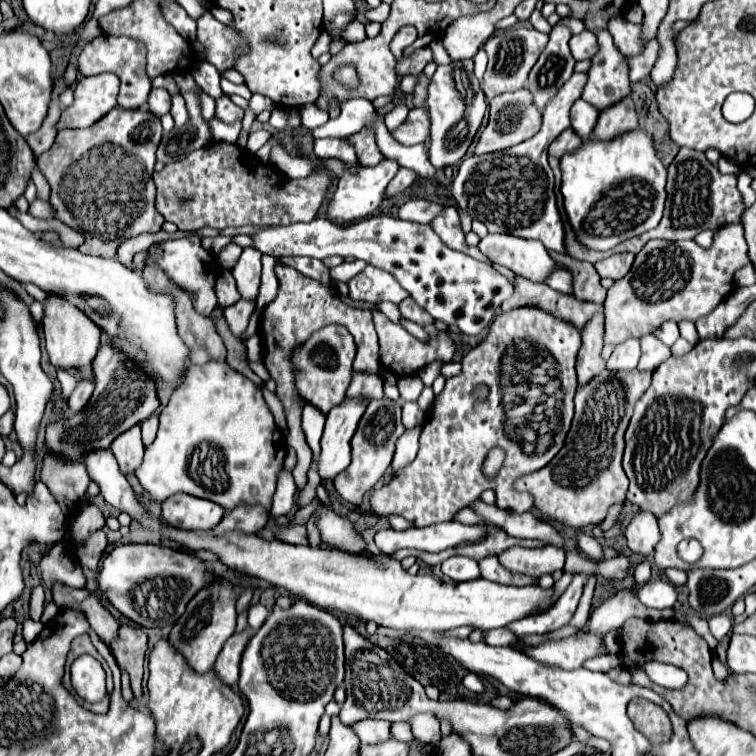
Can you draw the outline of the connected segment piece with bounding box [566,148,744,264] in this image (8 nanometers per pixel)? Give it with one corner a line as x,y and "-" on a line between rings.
680,148
680,152
676,154
676,158
672,160
672,164
668,168
666,208
664,208
664,216
662,216
660,224
654,230
648,230
636,238
624,240
622,244
618,244
614,250
608,250
608,252
590,250
590,248
582,246
576,236
566,236
566,250
570,256
594,264
610,254
616,254
616,252
638,254
644,248
644,244
652,238
662,238
662,240
670,240
670,242
694,240
696,234
700,234
702,230
716,232
718,228
724,228
728,224
740,224
740,216
744,212
744,206
740,200
740,192
736,190
736,178
738,178
736,174
722,174
704,156
704,152
698,152
692,148

